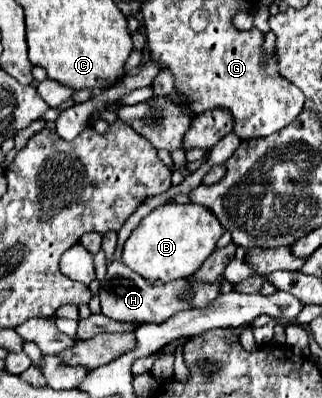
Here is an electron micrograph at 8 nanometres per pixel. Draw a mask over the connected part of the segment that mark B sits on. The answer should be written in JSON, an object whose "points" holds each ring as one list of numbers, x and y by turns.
{"points":[[166,203,166,205,156,207,150,215,146,215,140,221,140,225,132,231,132,235,124,243,122,263,150,281,154,281,154,279,170,281,172,277,190,277,198,271,198,267,206,261,206,257,216,249,216,241,222,237,222,233,224,233,224,227,218,223,218,217,214,217,214,213,210,209,206,209,204,205]]}

